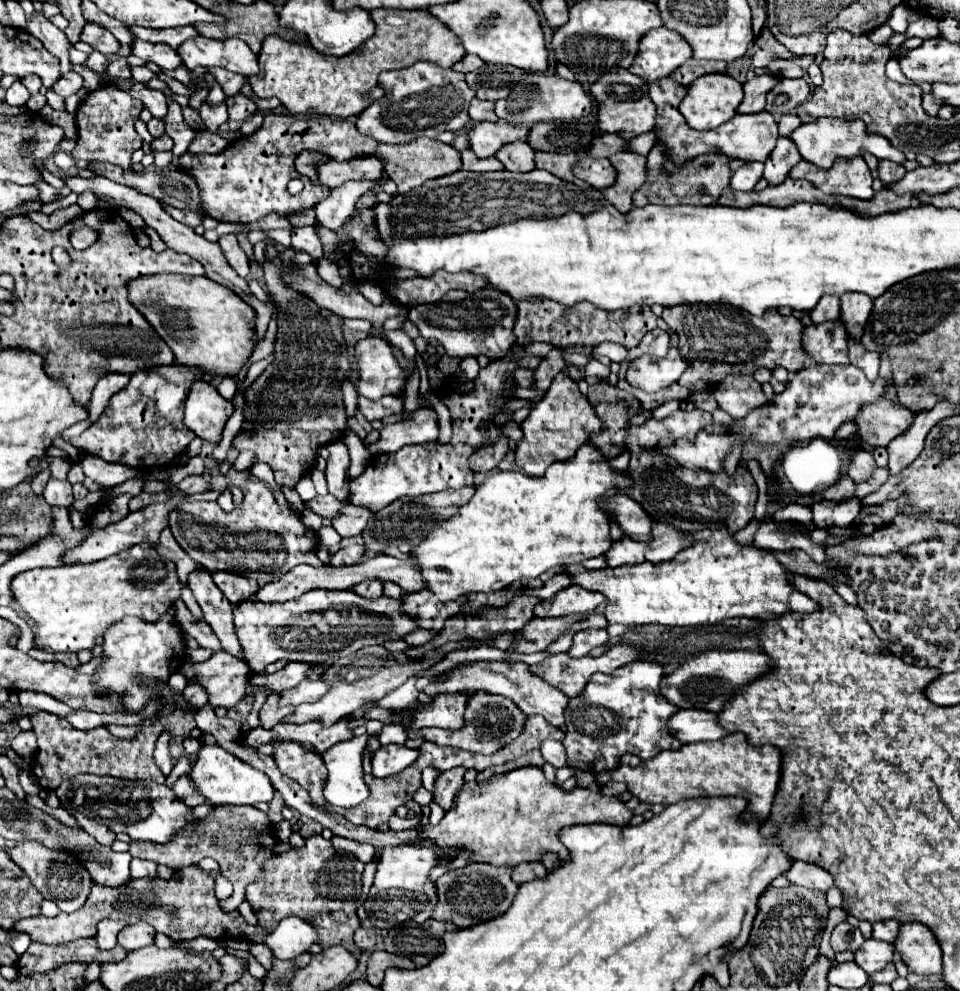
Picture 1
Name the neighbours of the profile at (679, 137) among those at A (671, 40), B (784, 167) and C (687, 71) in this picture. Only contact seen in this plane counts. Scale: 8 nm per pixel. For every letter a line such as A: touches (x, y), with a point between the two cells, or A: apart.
A: touches (658, 79)
B: touches (773, 149)
C: touches (678, 81)

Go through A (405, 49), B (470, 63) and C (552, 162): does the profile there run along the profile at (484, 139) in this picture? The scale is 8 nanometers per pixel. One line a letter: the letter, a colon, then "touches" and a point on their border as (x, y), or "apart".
A: apart
B: apart
C: apart

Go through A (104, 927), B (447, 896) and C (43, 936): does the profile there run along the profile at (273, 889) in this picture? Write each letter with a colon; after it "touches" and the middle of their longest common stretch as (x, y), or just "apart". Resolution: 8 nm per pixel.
A: apart
B: apart
C: touches (263, 928)

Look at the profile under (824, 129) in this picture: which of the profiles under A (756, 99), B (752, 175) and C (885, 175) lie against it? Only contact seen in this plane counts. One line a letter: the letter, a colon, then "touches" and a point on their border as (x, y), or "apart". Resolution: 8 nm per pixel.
A: apart
B: apart
C: touches (890, 160)

